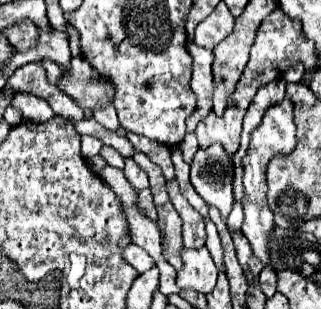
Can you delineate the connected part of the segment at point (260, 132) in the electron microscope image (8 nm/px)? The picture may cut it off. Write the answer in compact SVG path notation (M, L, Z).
M273 104L267 108L265 116L263 116L261 124L253 130L253 136L251 136L251 144L249 144L249 150L247 150L247 156L243 160L243 186L245 186L245 200L243 200L243 210L245 210L245 222L243 222L243 228L241 232L247 236L247 240L251 242L251 248L253 248L253 254L265 264L265 266L271 266L269 264L269 236L275 228L275 222L273 222L273 212L269 210L267 206L267 200L265 200L265 192L267 192L267 186L265 186L265 168L267 168L267 162L275 156L275 154L289 154L293 148L295 148L297 140L295 140L295 124L293 124L293 104Z

